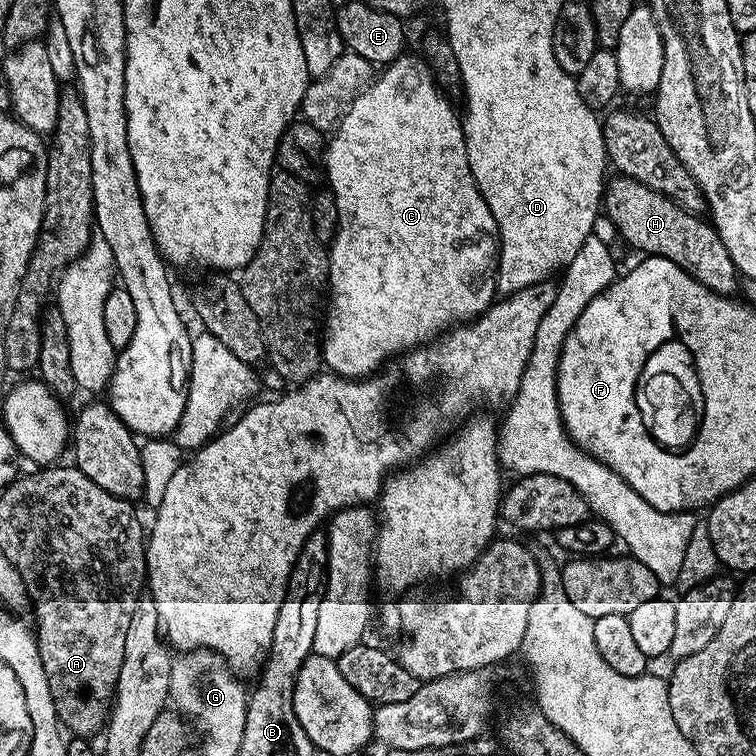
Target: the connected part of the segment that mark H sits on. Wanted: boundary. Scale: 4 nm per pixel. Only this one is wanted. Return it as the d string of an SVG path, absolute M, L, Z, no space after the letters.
M619 174L613 175L613 177L613 180L611 177L607 181L602 197L602 208L604 214L614 222L616 233L622 242L624 240L628 245L640 251L640 254L670 258L670 262L682 266L682 270L686 270L686 274L690 274L698 282L702 282L702 286L714 290L720 296L732 296L735 293L736 280L738 281L736 267L726 246L722 246L722 238L707 219L701 218L695 212L688 212L671 198L634 178Z

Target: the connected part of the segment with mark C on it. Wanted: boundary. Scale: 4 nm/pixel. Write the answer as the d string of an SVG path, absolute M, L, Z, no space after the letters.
M405 54L395 60L393 64L387 65L383 69L384 72L375 77L372 83L364 89L360 95L352 99L351 104L348 105L348 111L340 117L334 131L331 133L330 139L326 144L326 155L324 157L324 167L326 169L326 184L327 187L334 194L334 198L337 200L338 208L338 224L336 236L330 243L330 247L327 249L328 253L328 279L326 281L326 304L328 300L328 324L326 320L326 335L322 340L322 360L326 365L329 373L345 378L363 378L365 376L373 375L377 370L384 367L385 363L413 348L419 348L427 345L429 342L437 339L441 334L448 331L457 322L467 322L469 320L475 320L477 316L480 316L492 303L497 299L498 293L496 290L496 273L498 271L498 257L500 254L500 235L498 234L498 226L494 222L494 214L490 214L490 206L486 206L486 202L482 198L482 194L478 190L478 186L474 182L472 177L472 171L470 170L470 158L466 154L466 142L464 141L464 126L461 117L456 116L456 112L452 109L452 104L443 96L441 85L436 83L436 78L432 74L432 69L428 67L423 58L419 55L411 56L411 54Z

